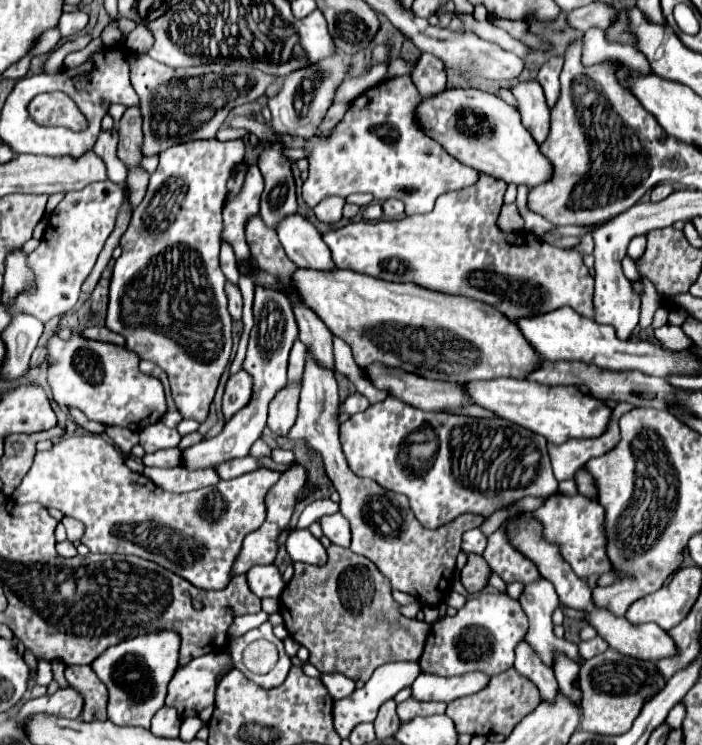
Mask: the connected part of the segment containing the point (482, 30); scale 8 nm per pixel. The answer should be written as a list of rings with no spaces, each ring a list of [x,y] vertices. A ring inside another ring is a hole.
[[[463,13],[463,17],[459,17],[459,19],[463,21],[463,29],[465,29],[465,31],[477,33],[481,39],[485,39],[485,41],[489,41],[489,43],[495,43],[495,45],[499,45],[501,49],[507,49],[507,51],[515,53],[517,57],[521,57],[521,59],[525,59],[525,57],[529,55],[529,47],[527,47],[527,45],[515,41],[515,39],[509,37],[503,29],[493,27],[493,25],[489,25],[487,21],[475,21],[473,13],[467,13],[467,15]]]

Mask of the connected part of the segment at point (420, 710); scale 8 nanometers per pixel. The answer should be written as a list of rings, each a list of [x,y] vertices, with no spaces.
[[[409,697],[407,701],[399,703],[397,705],[397,715],[401,721],[407,721],[407,719],[413,719],[417,715],[435,715],[435,713],[445,713],[445,703],[441,701],[417,701],[413,697]]]

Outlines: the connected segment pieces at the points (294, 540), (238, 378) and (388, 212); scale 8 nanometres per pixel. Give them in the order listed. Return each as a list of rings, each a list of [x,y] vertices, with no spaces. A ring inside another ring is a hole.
[[[291,529],[285,541],[285,549],[293,561],[321,565],[327,559],[325,547],[311,535],[309,529]]]
[[[243,369],[229,377],[223,393],[225,423],[233,417],[233,413],[237,413],[241,407],[245,407],[245,403],[249,403],[249,395],[253,391],[251,387],[253,387],[253,381],[249,379],[249,373],[245,373]]]
[[[387,199],[383,203],[383,215],[385,217],[399,217],[399,215],[403,215],[403,203],[397,201],[397,199]]]

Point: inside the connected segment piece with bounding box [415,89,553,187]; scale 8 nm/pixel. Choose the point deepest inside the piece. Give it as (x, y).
(482, 131)

